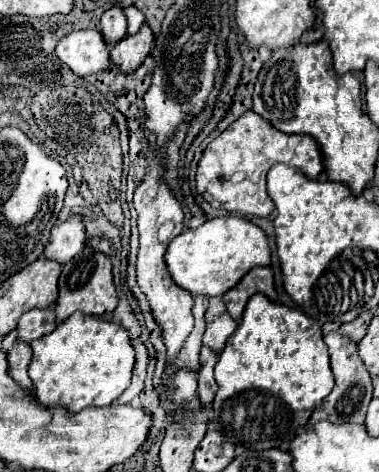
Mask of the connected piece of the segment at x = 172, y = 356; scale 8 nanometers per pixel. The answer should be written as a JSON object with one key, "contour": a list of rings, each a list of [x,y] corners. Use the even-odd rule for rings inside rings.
{"contour":[[[158,156],[150,166],[148,176],[144,178],[144,182],[134,192],[134,208],[138,212],[138,232],[140,232],[140,250],[138,250],[138,260],[136,260],[136,280],[138,280],[140,290],[148,298],[148,304],[150,304],[150,310],[152,310],[156,324],[162,330],[162,340],[164,340],[164,346],[166,346],[166,362],[168,362],[168,366],[174,366],[184,340],[188,338],[188,334],[194,328],[194,316],[192,316],[194,300],[192,300],[190,294],[186,294],[186,290],[178,288],[170,280],[170,274],[166,272],[164,252],[166,252],[170,240],[184,230],[184,226],[182,226],[184,212],[182,212],[178,200],[170,194],[168,184],[164,180],[160,180],[160,174],[162,174],[162,158]],[[164,222],[174,222],[170,232],[166,228],[162,228]]]}

